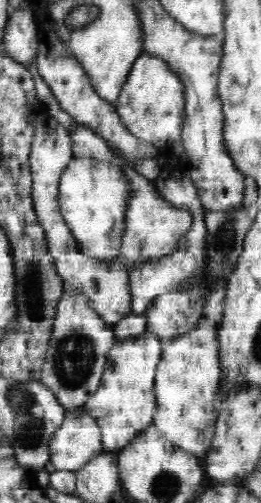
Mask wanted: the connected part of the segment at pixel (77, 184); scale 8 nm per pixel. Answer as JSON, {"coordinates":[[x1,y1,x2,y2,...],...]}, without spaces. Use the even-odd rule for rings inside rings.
{"coordinates":[[72,158,59,181,58,203,64,222,88,258,106,262,117,259,126,223,126,179,123,171,109,162]]}

